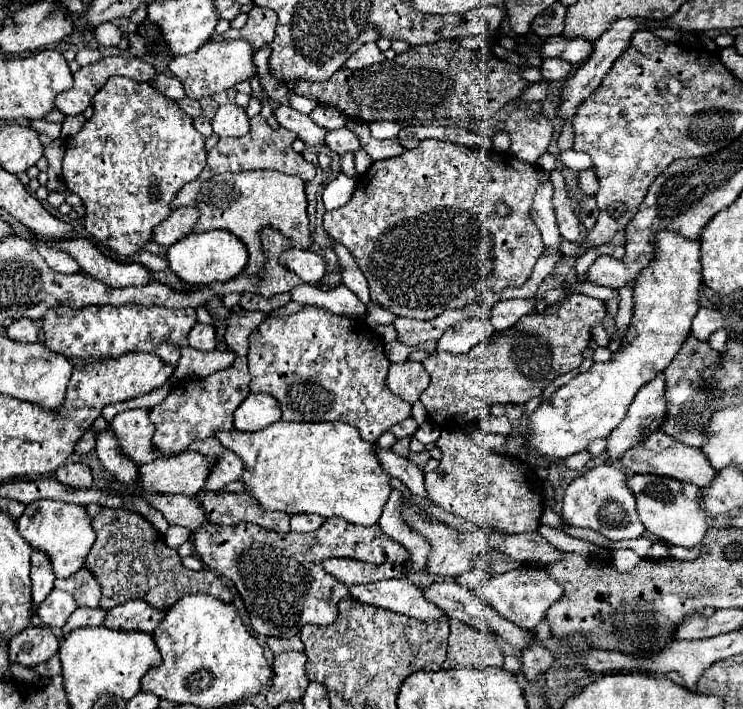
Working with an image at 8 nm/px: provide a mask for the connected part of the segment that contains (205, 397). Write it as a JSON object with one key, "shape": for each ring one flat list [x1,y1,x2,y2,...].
{"shape":[[237,355,233,365,223,371,215,371,203,379,183,379,179,385,171,389,167,399,157,407,153,407,151,411,149,419,157,427,151,439,155,451,167,457,179,455,193,441,215,437,217,431,233,431,233,411,249,393,251,391,249,391,247,357,241,355]]}

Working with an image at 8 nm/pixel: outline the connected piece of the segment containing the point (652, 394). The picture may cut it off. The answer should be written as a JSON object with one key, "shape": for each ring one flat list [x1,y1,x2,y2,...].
{"shape":[[659,373,653,381,639,389,627,417,607,437,609,459,621,459,627,449,639,445,653,431,657,431,661,427,661,419,665,417,665,403,665,375]]}

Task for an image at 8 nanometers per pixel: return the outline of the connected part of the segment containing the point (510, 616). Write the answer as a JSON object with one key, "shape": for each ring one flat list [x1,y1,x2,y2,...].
{"shape":[[519,567,515,571,507,571,503,575,497,575,483,585,477,585,473,593,489,607,493,607,501,617,515,623,521,629,533,631,535,625,545,617,547,609,563,597,563,587,555,583,555,579,541,567]]}

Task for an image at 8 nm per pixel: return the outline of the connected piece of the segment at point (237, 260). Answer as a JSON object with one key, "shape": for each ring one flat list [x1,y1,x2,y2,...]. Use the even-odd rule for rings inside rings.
{"shape":[[205,231,205,233,189,233,187,237,179,239,167,249,167,261,169,269,187,285,211,285,211,283,223,283,239,275,247,265,247,249,239,239,235,239,227,231]]}

